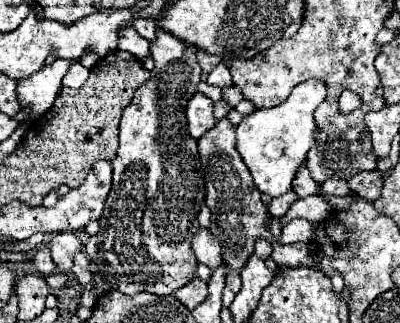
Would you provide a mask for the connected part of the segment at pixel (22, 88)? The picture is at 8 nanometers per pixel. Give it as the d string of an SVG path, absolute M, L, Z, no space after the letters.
M56 59L52 65L42 67L36 75L30 75L28 79L18 81L16 95L18 95L22 111L28 111L28 119L20 123L22 127L28 125L32 119L38 119L52 107L60 91L60 83L70 65L72 65L70 61Z

